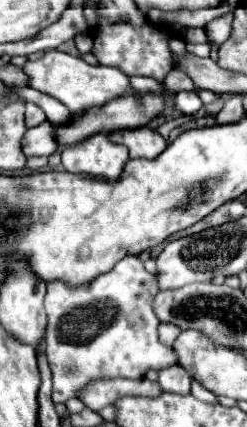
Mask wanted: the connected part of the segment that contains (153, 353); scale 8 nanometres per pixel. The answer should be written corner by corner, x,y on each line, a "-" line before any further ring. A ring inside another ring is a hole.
127,255
125,259
121,259
111,271
95,277
91,283
83,285
83,287
65,287
63,283
47,283
47,295
45,295
45,311
47,311
47,333
45,333
45,353
47,353
47,361
49,361
49,367
51,367
51,373
53,373
53,385
55,385
55,403
67,403
69,399
77,399
79,393
93,381
99,381
99,379
119,379
119,377
125,377
125,379
141,379
149,369
155,369
155,371
161,371
161,369
167,369
175,363
175,353
171,347
163,345
157,337
157,327
159,327
159,319
153,311
153,299
155,295
159,293
159,285
157,285
157,279
155,275
147,273
145,267
143,267
143,261
137,257
137,255

